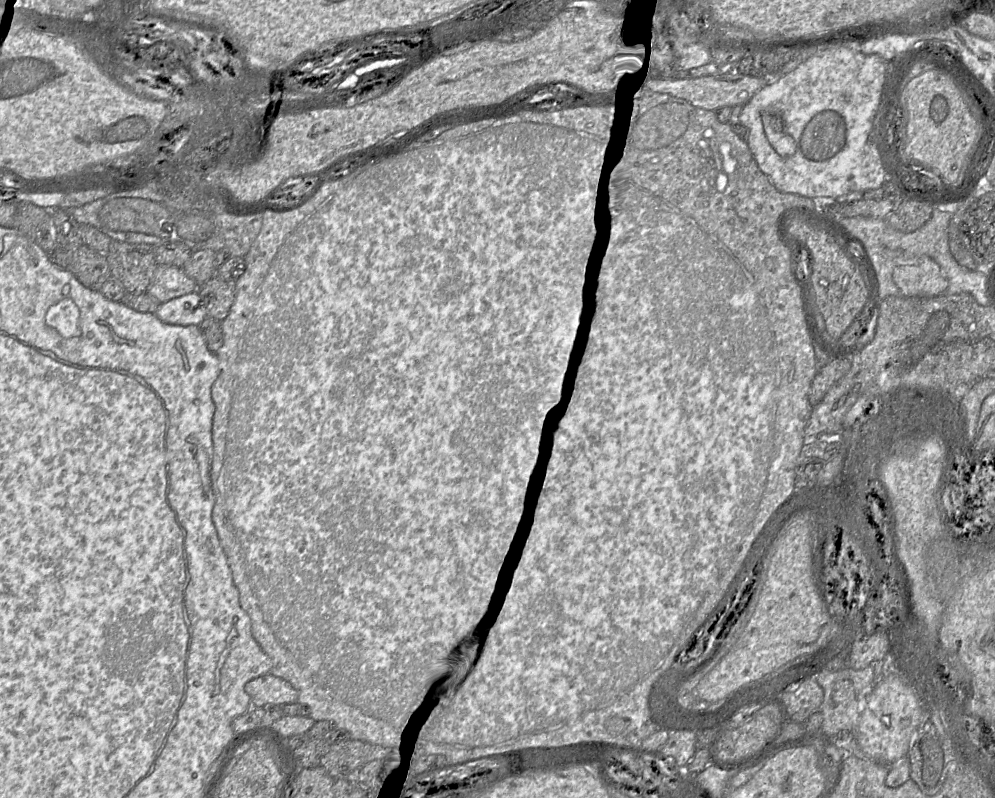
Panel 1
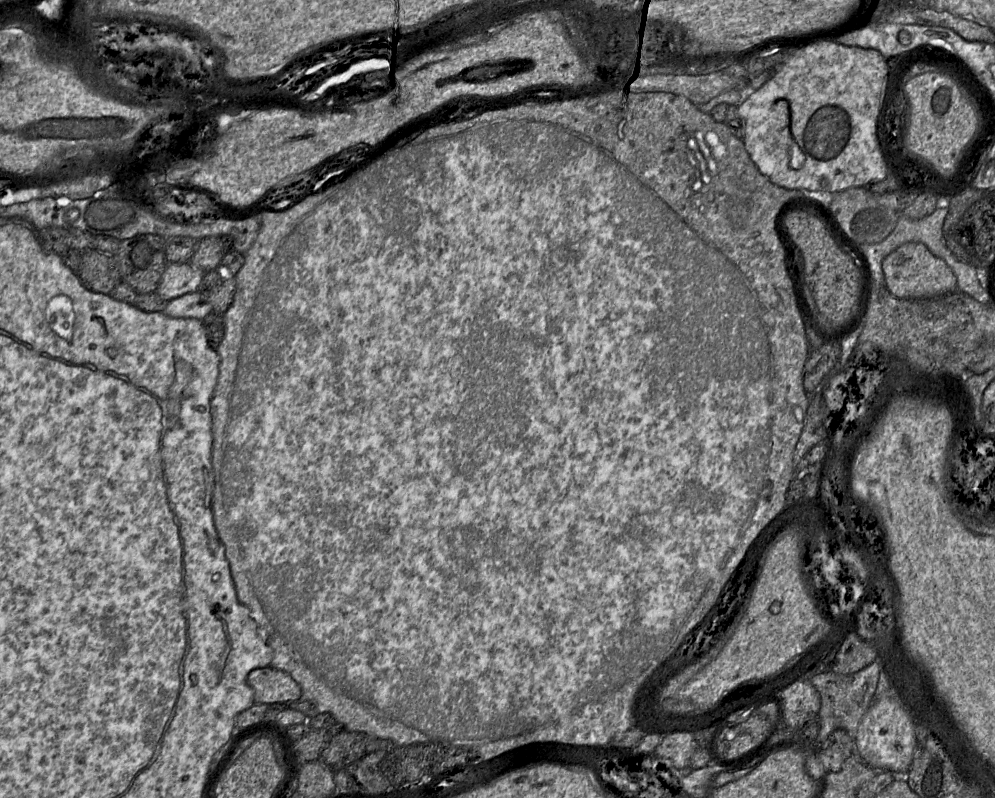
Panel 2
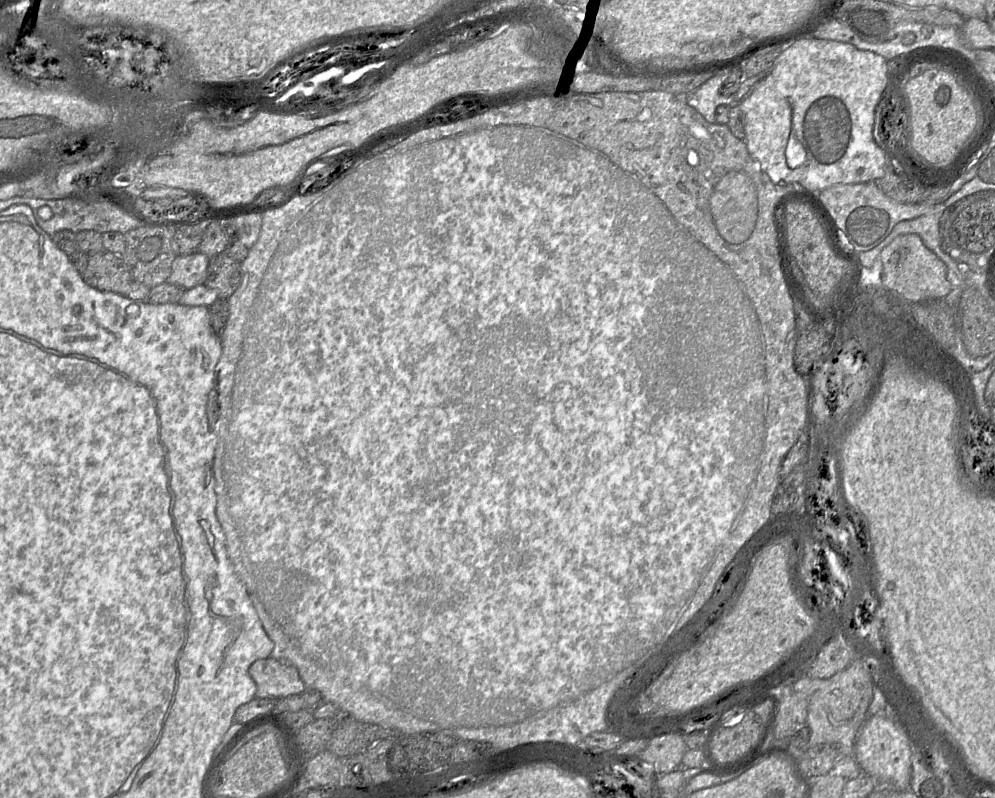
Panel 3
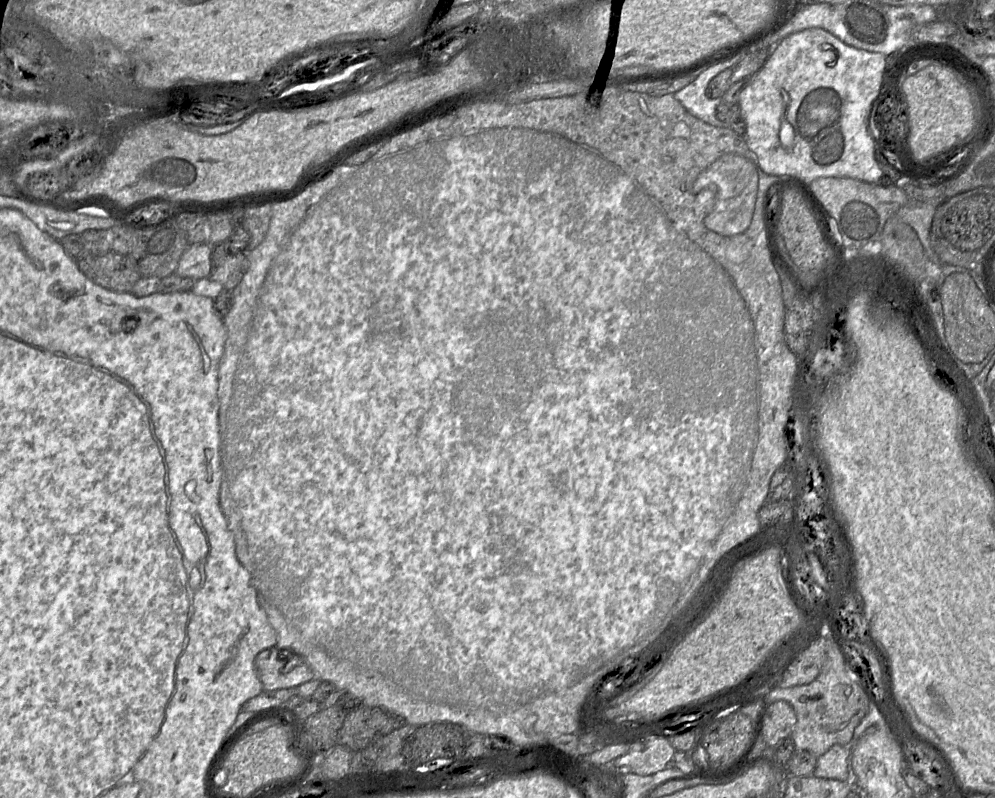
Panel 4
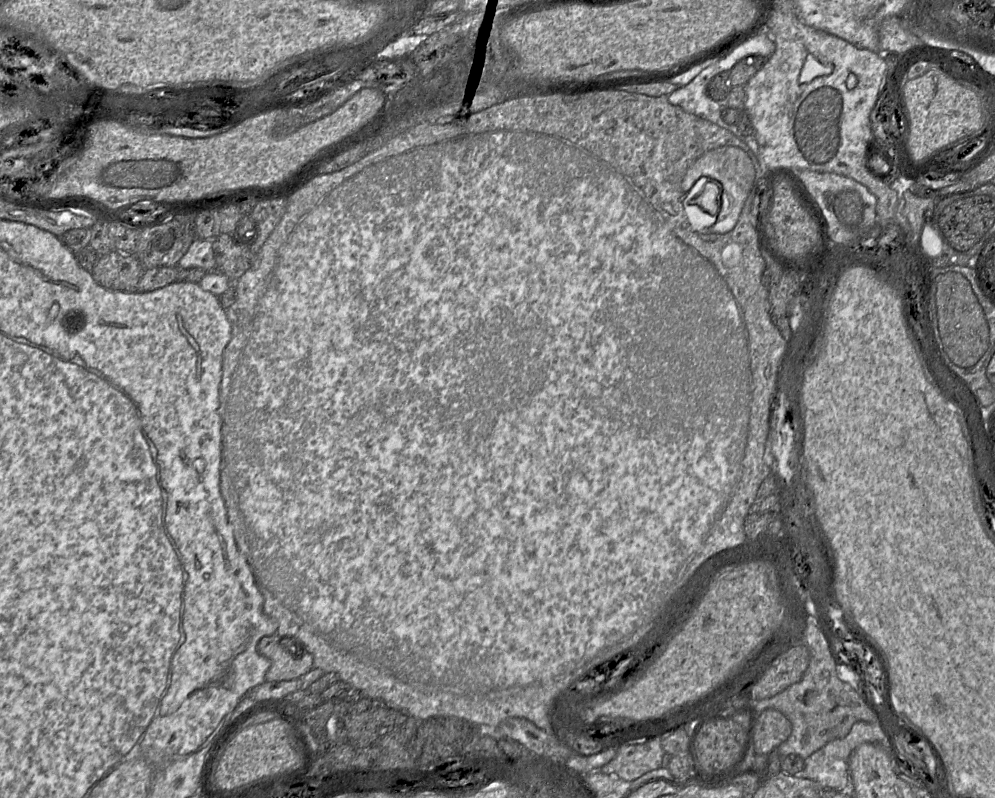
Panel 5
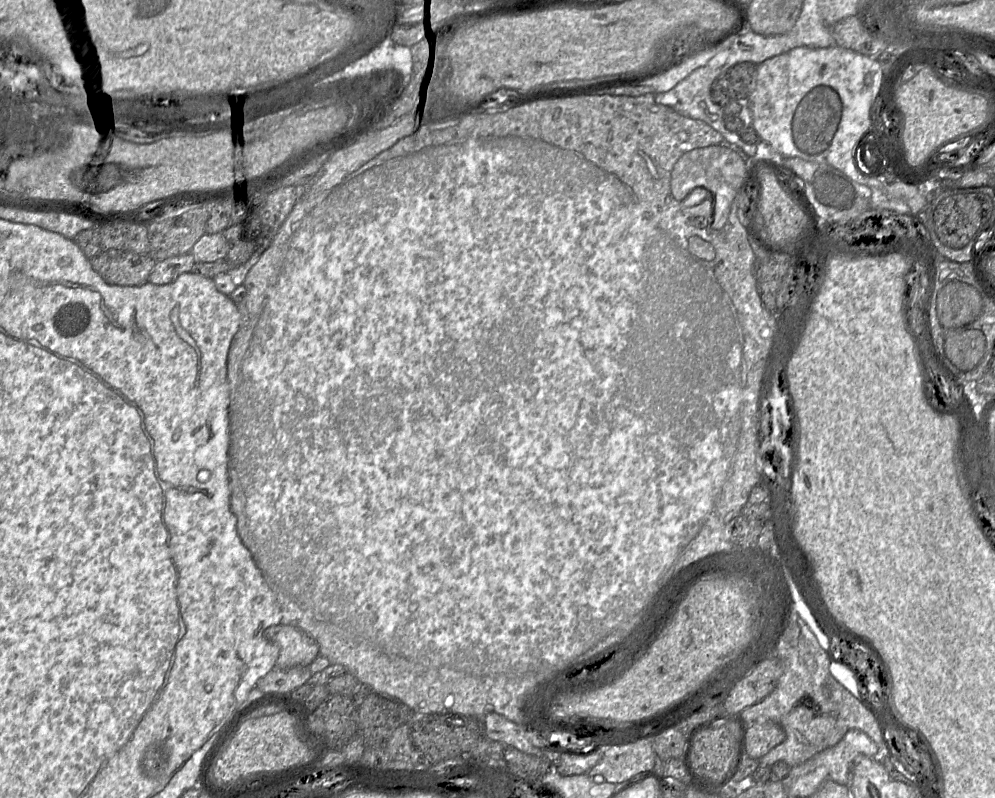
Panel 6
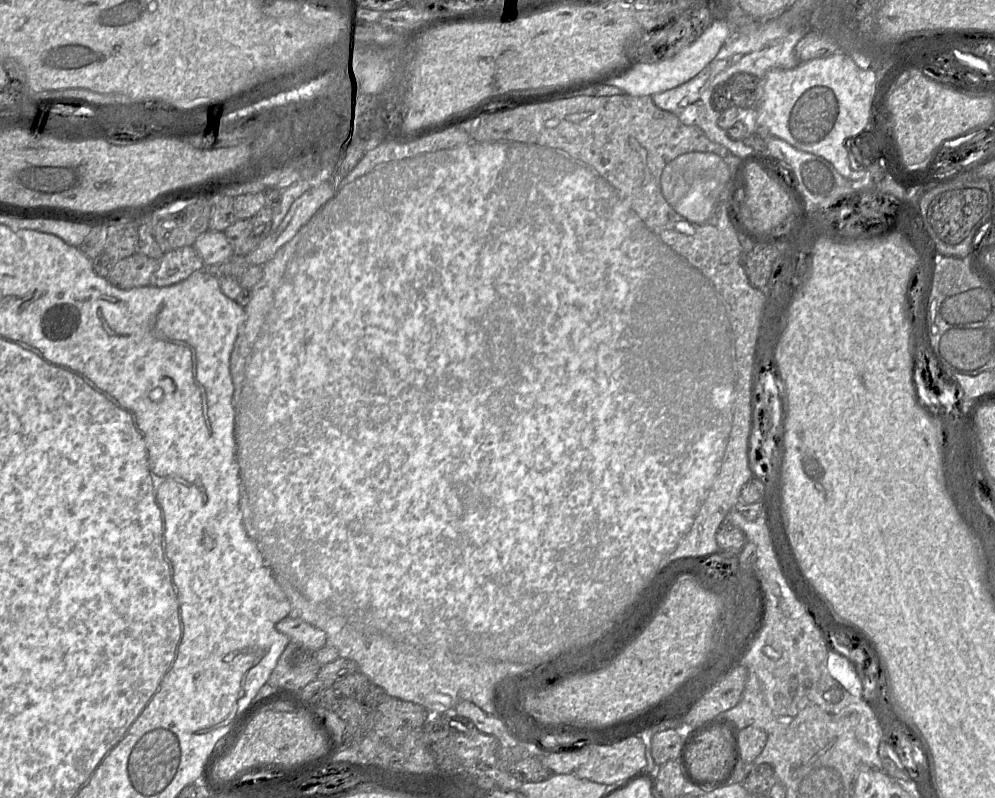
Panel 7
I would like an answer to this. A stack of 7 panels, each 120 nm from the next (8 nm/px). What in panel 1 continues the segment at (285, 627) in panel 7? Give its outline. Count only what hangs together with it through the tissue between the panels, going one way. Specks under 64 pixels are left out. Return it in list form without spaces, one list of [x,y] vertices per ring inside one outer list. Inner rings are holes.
[[[270,673],[247,682],[245,691],[250,697],[252,707],[297,702],[297,692],[290,683]]]

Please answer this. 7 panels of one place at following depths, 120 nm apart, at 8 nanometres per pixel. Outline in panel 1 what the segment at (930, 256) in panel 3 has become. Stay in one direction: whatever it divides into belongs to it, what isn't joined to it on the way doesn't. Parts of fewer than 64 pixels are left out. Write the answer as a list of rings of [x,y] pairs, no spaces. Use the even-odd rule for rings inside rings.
[[[927,255],[915,256],[896,266],[893,280],[904,297],[934,297],[948,288],[939,265]]]

